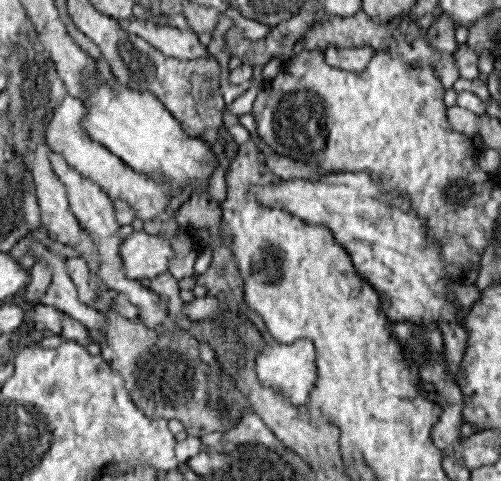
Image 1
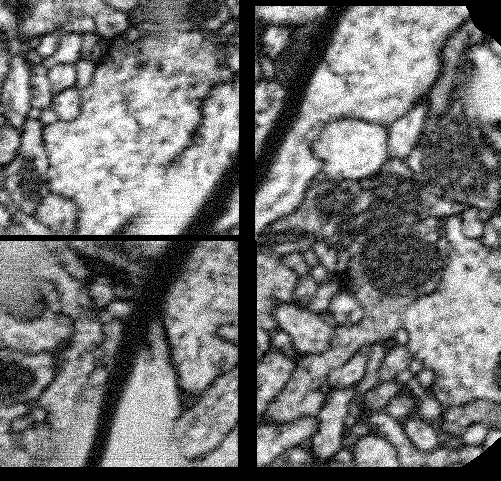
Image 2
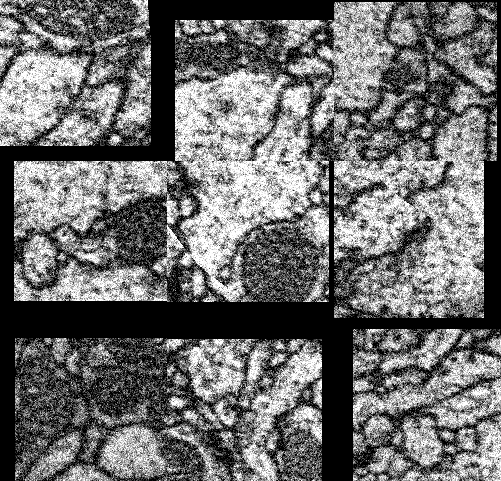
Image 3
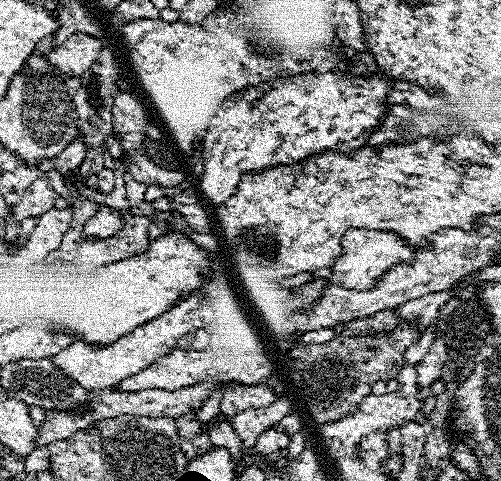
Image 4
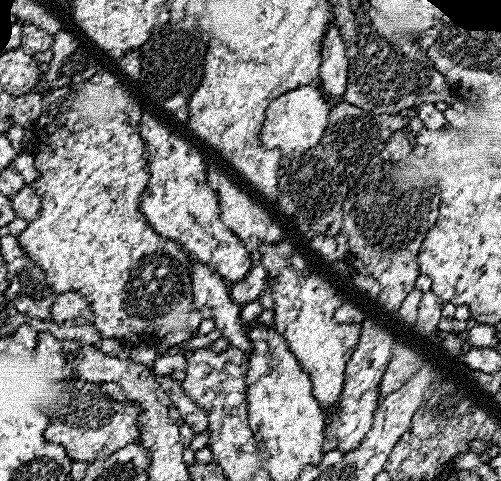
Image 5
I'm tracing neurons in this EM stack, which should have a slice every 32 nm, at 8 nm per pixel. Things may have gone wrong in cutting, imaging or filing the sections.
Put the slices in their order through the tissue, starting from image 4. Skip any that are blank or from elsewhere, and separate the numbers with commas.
4, 1, 3, 5, 2

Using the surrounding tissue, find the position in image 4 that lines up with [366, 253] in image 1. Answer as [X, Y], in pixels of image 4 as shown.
[285, 148]

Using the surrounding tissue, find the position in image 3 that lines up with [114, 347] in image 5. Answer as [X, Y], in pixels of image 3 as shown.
[236, 467]

